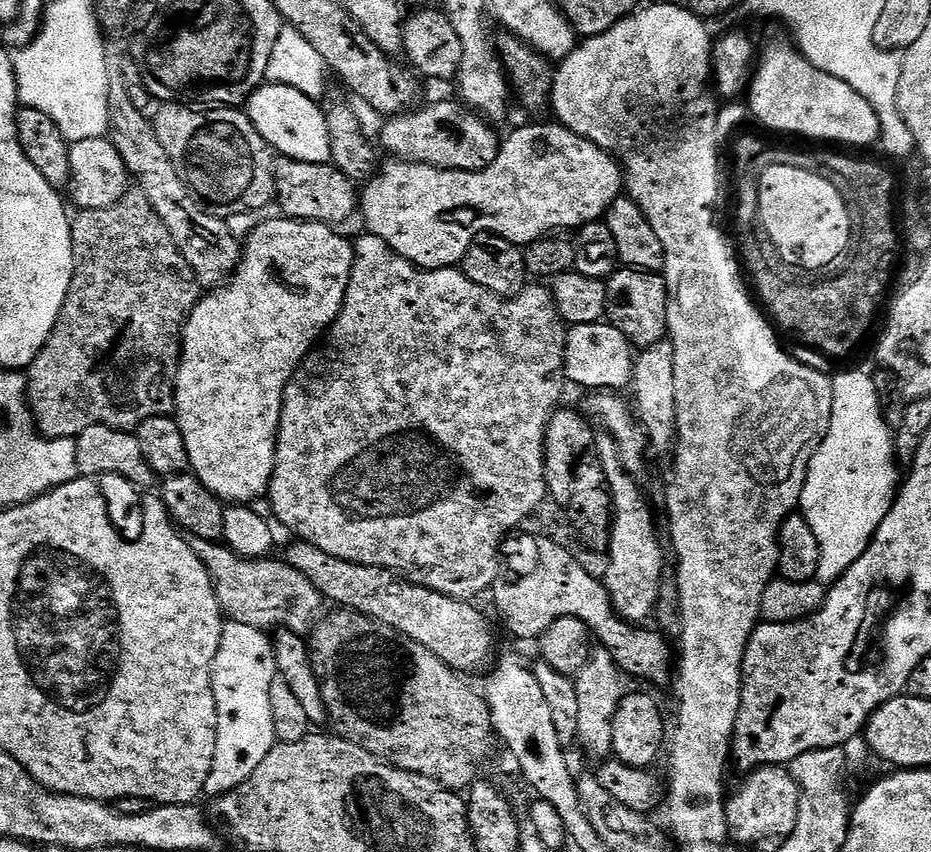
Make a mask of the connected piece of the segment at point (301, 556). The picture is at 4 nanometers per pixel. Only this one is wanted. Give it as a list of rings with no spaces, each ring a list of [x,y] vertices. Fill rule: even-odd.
[[[296,540],[292,545],[282,553],[283,559],[298,574],[302,574],[307,580],[319,590],[321,597],[325,601],[333,600],[333,605],[349,612],[360,612],[363,616],[368,616],[376,620],[379,624],[386,625],[387,628],[393,628],[400,632],[406,638],[426,646],[442,662],[446,662],[457,672],[469,674],[475,668],[480,668],[488,659],[493,659],[492,651],[496,648],[496,636],[492,633],[492,624],[479,612],[475,603],[466,600],[455,600],[446,594],[438,594],[429,588],[423,588],[413,584],[410,580],[405,580],[403,576],[392,572],[389,568],[379,568],[378,566],[366,566],[365,564],[355,564],[346,562],[342,558],[334,558],[326,554],[326,550],[318,550],[318,546],[308,544],[305,540]]]

